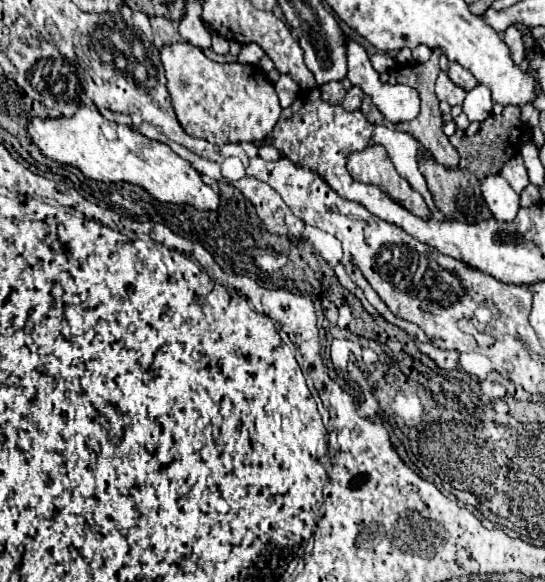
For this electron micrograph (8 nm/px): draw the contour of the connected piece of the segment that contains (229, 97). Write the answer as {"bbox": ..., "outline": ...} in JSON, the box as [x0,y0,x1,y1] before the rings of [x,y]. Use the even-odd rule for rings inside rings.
{"bbox":[160,42,282,146],"outline":[[[188,42],[164,46],[160,58],[166,70],[166,88],[170,92],[174,112],[186,134],[222,146],[228,142],[262,140],[276,126],[282,106],[274,84],[264,76],[260,66],[240,62],[218,64]]]}

